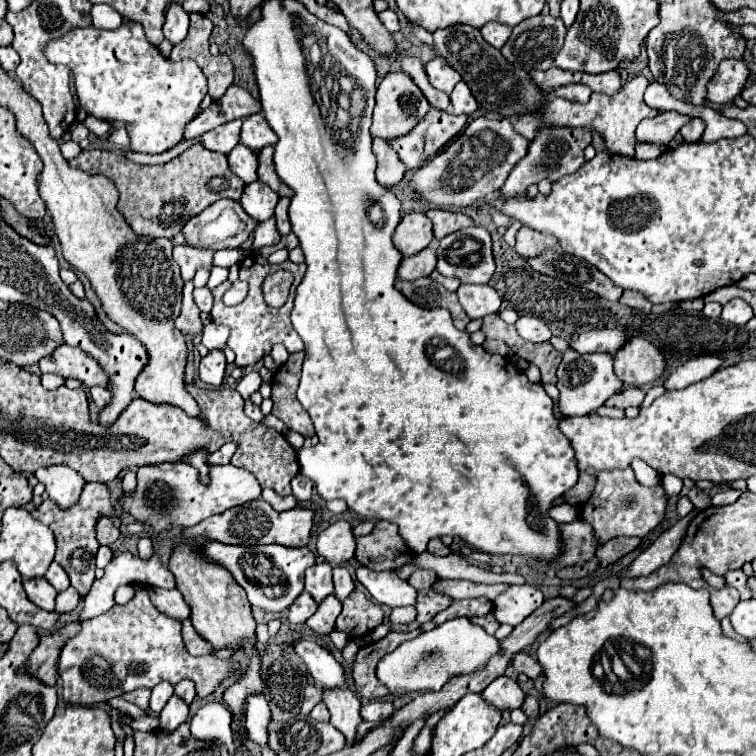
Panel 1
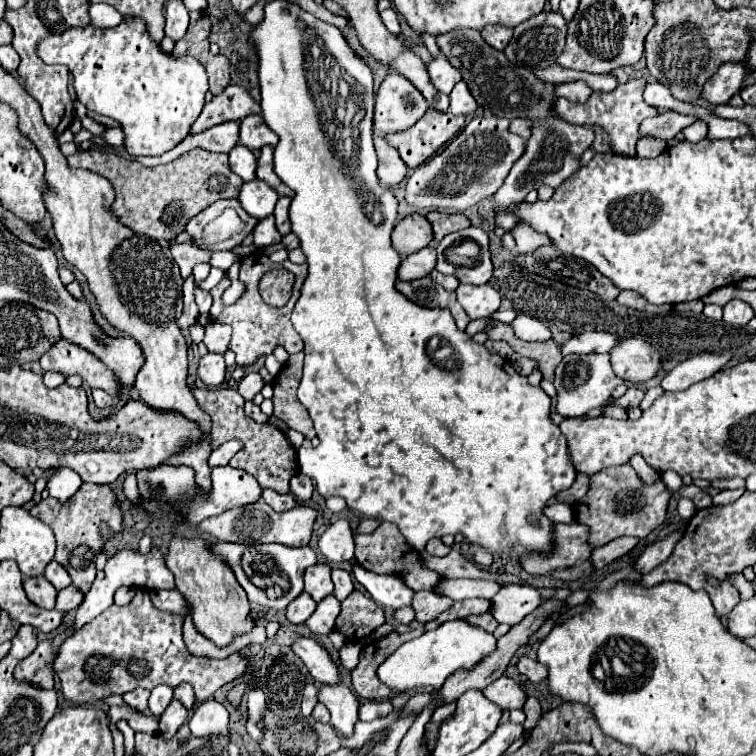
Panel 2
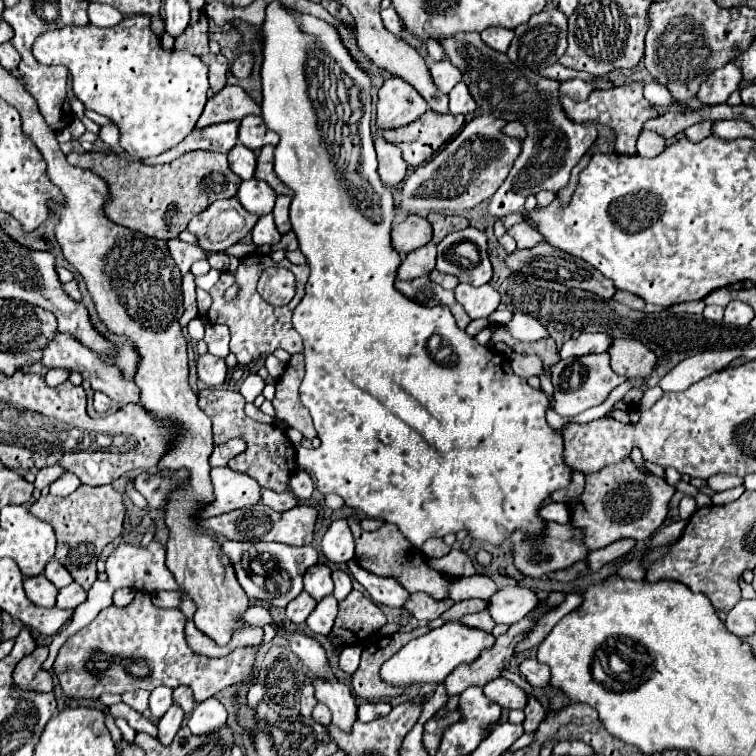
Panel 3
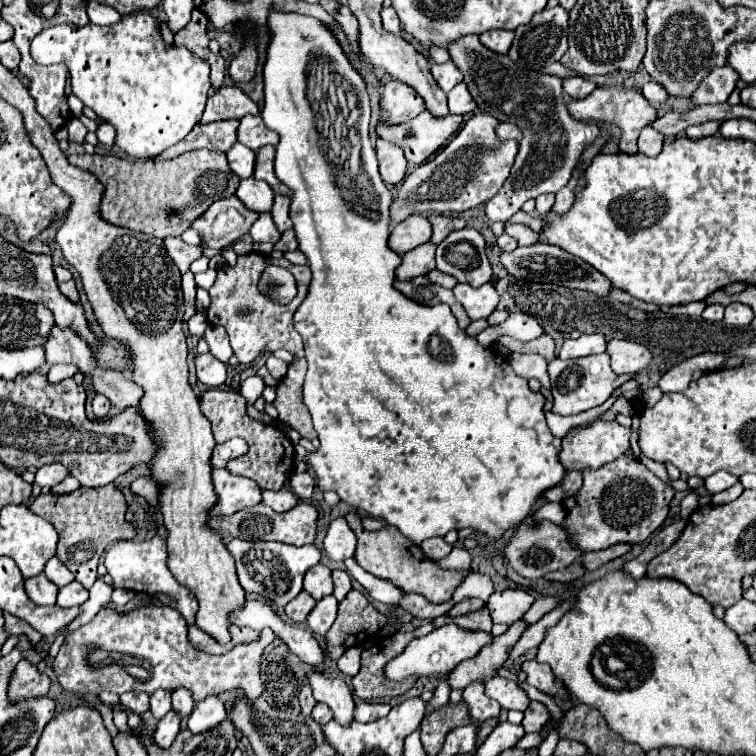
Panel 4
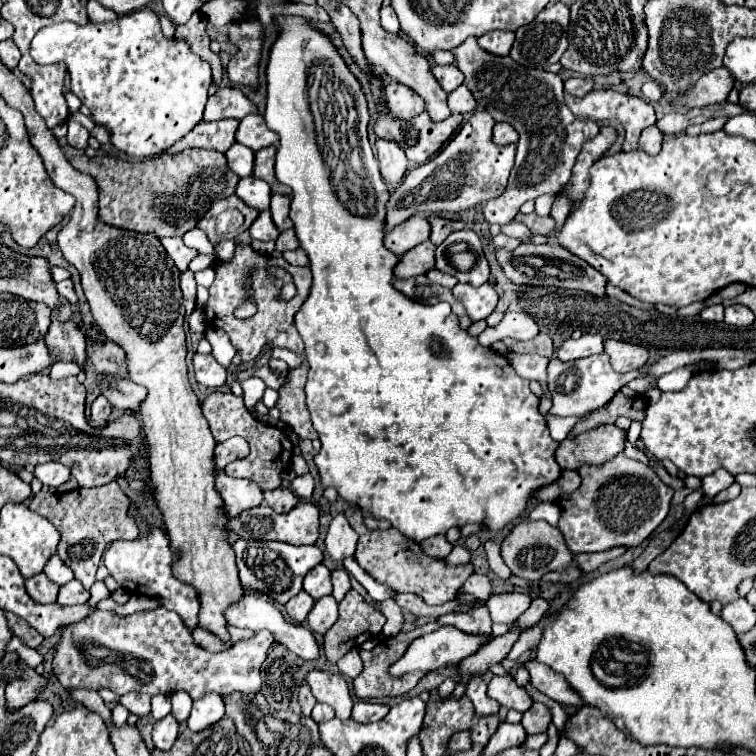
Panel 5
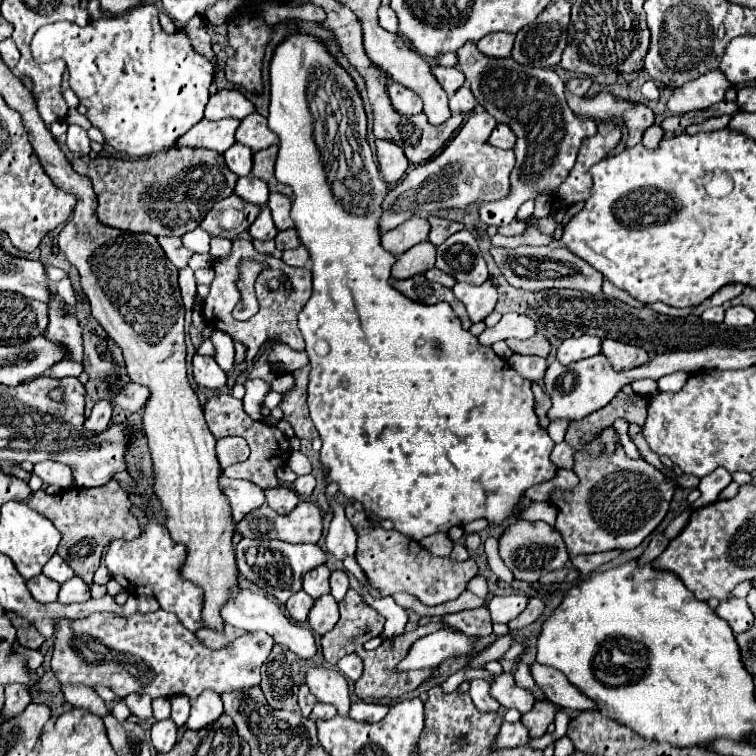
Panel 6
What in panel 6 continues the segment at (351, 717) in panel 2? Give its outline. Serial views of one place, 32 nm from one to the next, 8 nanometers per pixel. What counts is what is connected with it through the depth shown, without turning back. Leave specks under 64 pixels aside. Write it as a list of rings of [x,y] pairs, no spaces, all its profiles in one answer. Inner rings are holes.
[[[310,666],[306,670],[306,684],[310,692],[318,698],[318,702],[334,704],[340,716],[348,714],[350,710],[348,682],[338,670],[324,666]]]

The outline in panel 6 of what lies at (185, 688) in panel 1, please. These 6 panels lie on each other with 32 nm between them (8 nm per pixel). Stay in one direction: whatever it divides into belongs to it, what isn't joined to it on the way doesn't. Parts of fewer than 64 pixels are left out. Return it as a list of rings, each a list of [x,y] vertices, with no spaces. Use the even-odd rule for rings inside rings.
[[[176,694],[170,698],[172,702],[172,720],[178,728],[182,728],[188,720],[188,714],[190,714],[190,700],[184,696],[184,694]]]

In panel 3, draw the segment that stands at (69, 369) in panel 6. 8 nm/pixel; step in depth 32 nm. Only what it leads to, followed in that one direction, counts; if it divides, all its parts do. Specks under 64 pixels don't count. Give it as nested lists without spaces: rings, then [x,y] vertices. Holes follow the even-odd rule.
[[[50,368],[48,370],[48,374],[46,374],[46,384],[48,386],[54,386],[54,384],[58,384],[58,382],[64,382],[64,380],[68,380],[70,378],[70,370],[66,370],[66,368]]]

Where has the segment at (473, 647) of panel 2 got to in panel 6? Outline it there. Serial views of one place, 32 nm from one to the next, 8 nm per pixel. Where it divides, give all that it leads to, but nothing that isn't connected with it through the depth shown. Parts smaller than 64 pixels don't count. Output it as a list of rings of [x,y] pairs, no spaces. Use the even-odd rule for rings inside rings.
[[[438,630],[414,642],[408,656],[398,664],[398,668],[418,670],[418,668],[428,668],[428,666],[438,666],[450,656],[466,654],[468,650],[472,650],[472,644],[474,644],[474,638],[468,638],[462,632]]]

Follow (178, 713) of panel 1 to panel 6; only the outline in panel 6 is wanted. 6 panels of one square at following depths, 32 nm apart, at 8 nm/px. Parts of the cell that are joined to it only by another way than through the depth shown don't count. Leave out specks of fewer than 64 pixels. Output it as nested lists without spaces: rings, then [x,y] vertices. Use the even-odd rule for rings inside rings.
[[[162,720],[162,722],[156,722],[150,730],[152,734],[152,744],[156,748],[156,752],[170,752],[172,746],[176,744],[176,726],[172,724],[172,720]]]

